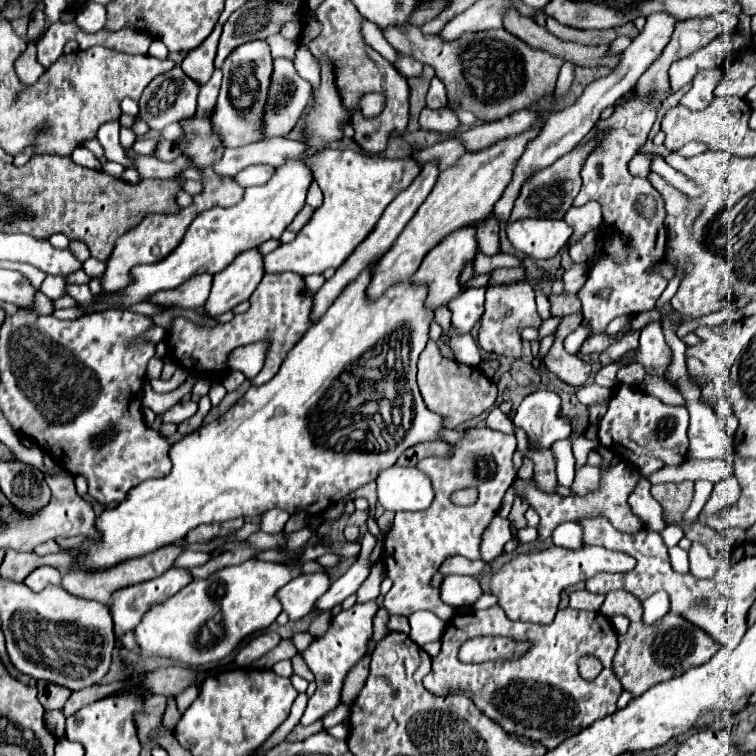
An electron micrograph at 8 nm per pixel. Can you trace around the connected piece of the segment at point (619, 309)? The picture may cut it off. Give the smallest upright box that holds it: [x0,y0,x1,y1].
[574,94,668,334]

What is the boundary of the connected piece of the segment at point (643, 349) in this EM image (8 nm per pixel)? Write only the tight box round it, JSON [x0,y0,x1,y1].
[614,322,678,388]

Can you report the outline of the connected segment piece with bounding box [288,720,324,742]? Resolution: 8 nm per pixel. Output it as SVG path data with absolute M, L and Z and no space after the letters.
M316 720L314 724L310 724L310 726L306 726L306 728L302 728L300 724L290 732L290 736L288 736L288 742L296 742L296 740L306 740L308 736L312 736L312 734L316 734L316 732L322 732L324 730L324 726L322 726L322 722L320 720Z

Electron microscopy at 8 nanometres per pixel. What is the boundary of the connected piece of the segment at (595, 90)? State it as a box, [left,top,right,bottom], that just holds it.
[493,12,678,222]

